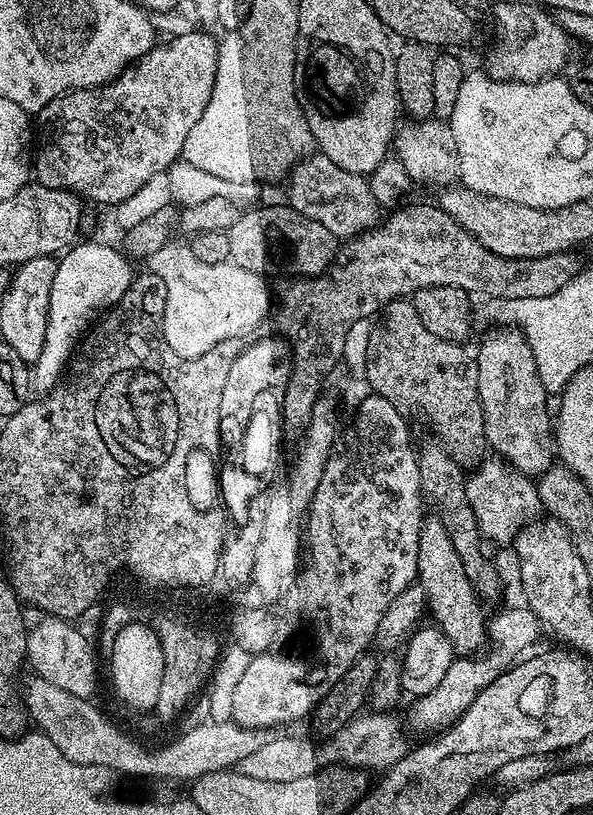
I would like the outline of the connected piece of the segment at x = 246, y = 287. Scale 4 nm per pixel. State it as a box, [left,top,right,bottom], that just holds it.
[146,242,274,362]

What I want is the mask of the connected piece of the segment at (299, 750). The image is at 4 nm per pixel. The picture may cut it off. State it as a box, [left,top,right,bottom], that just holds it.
[238,710,410,782]

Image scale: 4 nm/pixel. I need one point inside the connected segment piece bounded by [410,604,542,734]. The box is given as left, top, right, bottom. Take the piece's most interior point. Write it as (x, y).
(510, 632)

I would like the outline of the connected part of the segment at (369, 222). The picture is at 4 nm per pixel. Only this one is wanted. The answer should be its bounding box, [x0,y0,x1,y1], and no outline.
[287,154,378,238]

